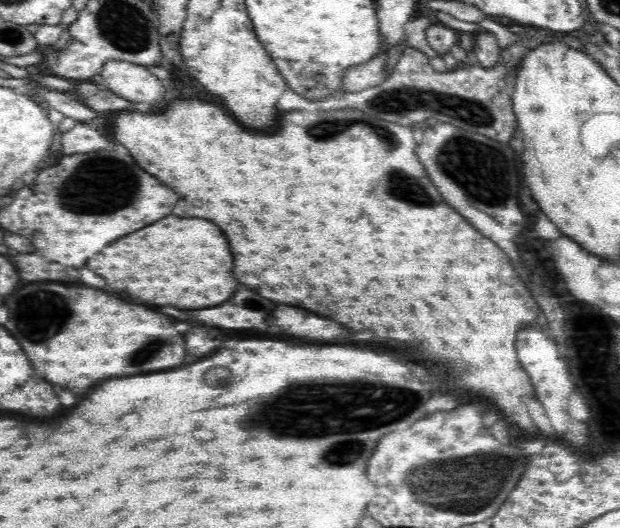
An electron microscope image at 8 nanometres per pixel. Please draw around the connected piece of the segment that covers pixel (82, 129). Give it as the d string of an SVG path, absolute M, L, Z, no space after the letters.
M76 123L62 134L62 152L65 154L85 154L109 148L109 140L101 134L93 123Z

